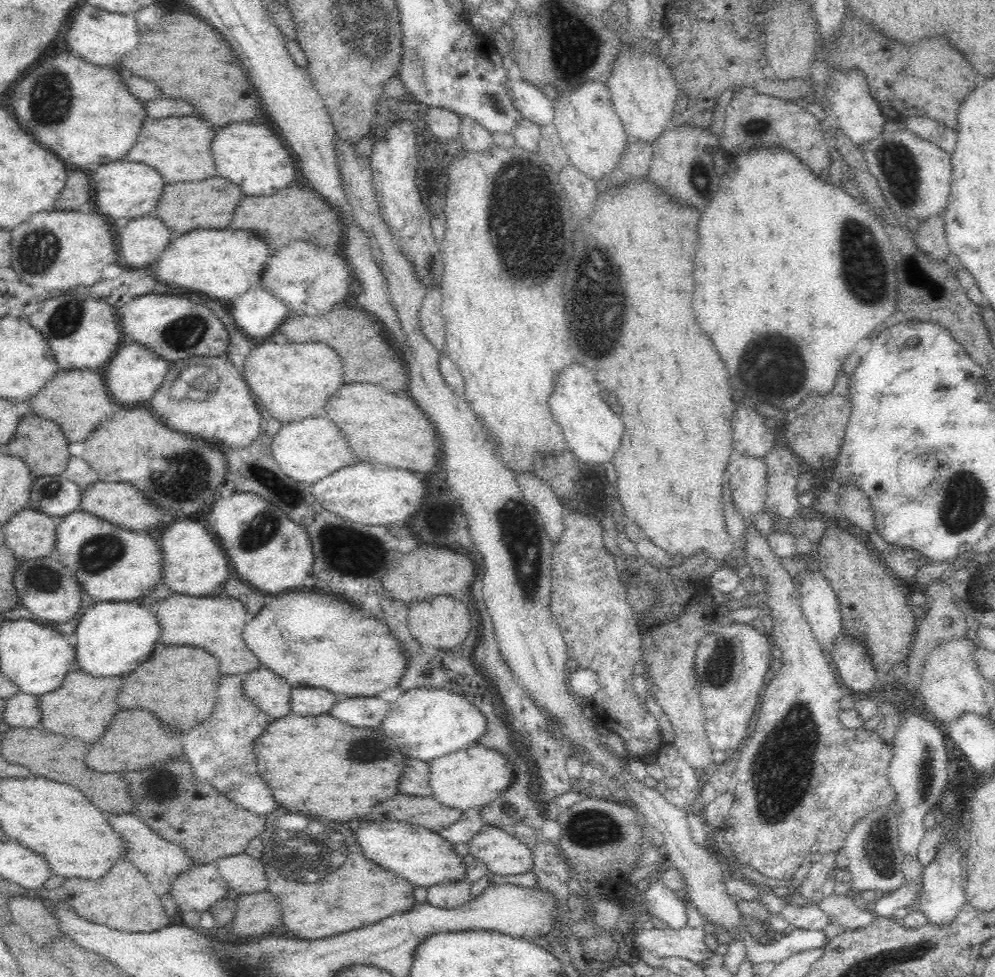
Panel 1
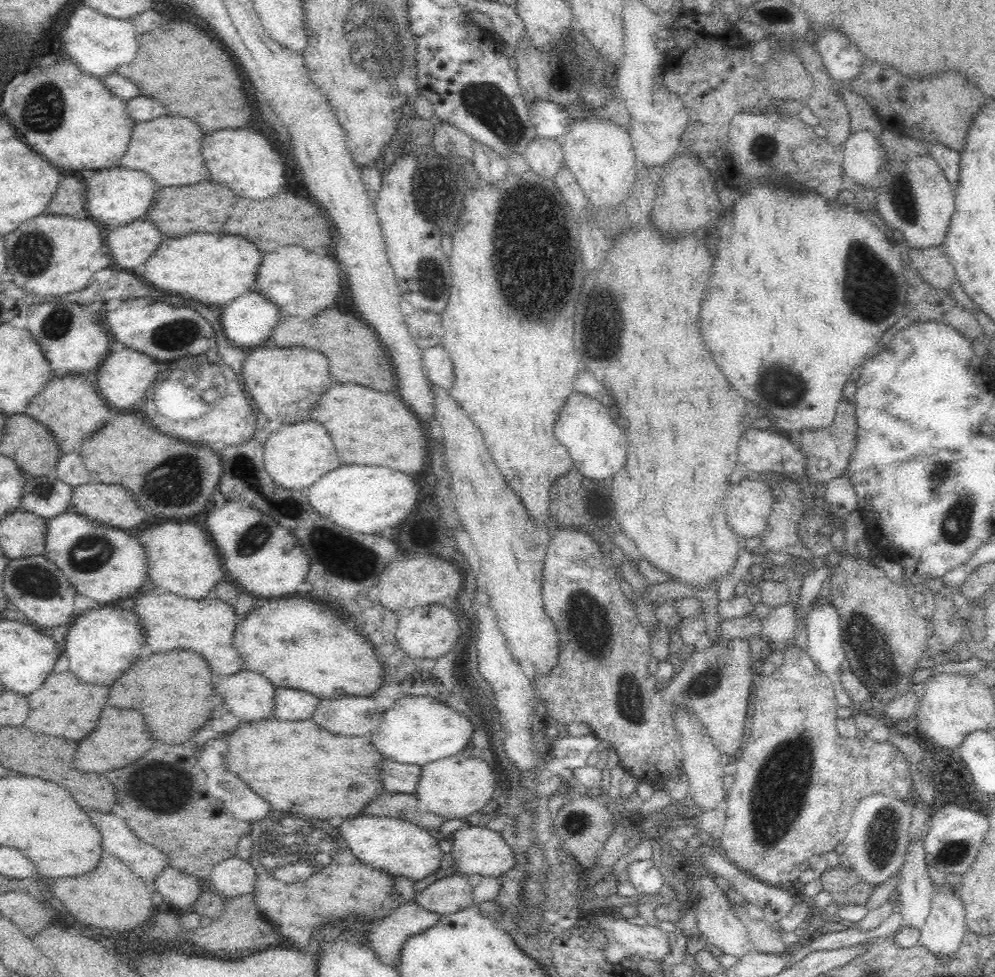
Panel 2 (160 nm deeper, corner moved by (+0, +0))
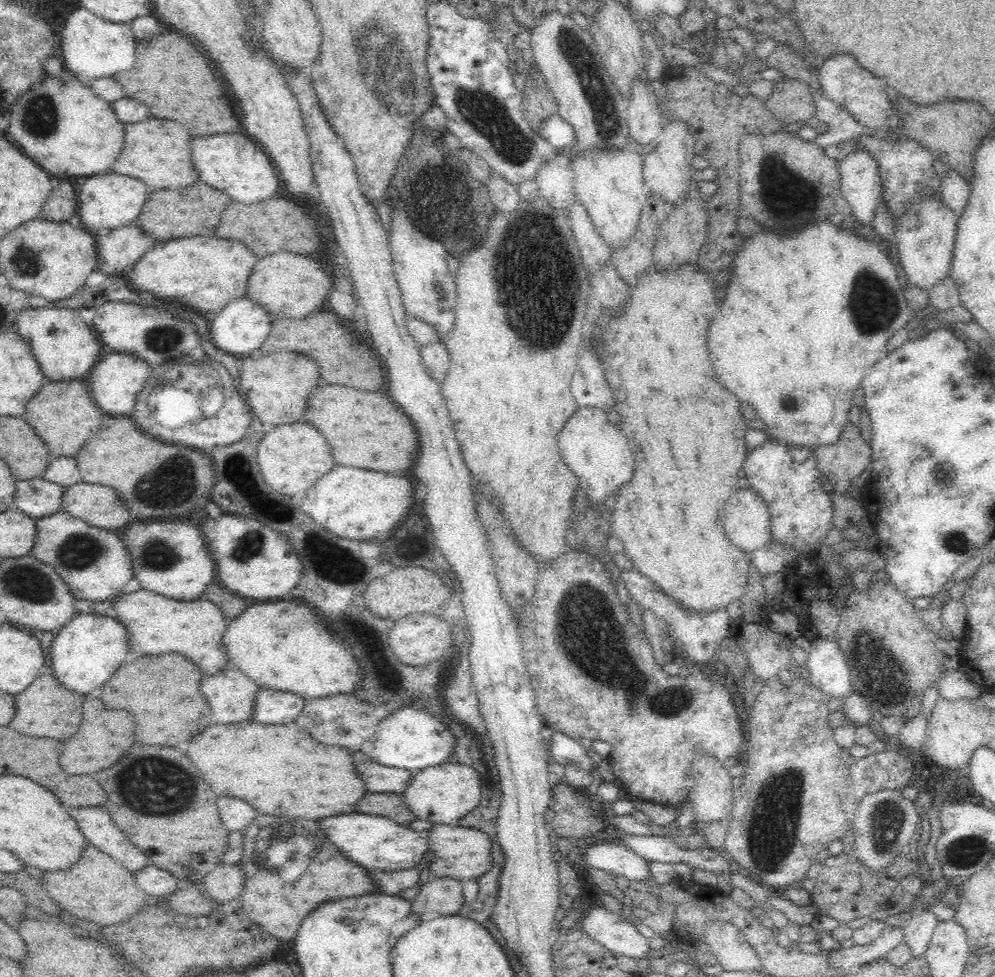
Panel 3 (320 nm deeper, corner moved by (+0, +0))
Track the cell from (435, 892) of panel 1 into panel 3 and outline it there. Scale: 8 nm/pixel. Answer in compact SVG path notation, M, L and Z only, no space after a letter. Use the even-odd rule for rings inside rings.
M431 878L423 887L419 888L419 892L411 904L412 915L417 917L424 912L437 912L440 915L456 915L459 908L462 908L464 895L462 895L462 882L451 878Z

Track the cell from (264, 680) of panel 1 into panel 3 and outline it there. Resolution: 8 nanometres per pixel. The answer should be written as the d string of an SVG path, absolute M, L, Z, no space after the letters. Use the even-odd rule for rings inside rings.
M221 669L218 674L208 676L200 682L200 690L206 696L214 724L230 724L248 720L254 708L254 698L260 687L254 681L250 680L240 670Z

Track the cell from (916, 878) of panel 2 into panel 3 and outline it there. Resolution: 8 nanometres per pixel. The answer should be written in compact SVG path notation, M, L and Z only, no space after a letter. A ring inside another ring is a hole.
M918 907L911 911L911 919L904 926L910 958L919 959L925 956L937 924L936 915L928 907Z

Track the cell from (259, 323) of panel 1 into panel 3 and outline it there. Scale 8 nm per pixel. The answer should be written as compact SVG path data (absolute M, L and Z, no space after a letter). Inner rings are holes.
M236 298L224 310L220 310L216 314L216 318L208 326L210 327L208 335L210 335L210 340L214 342L214 346L224 352L260 358L262 352L258 348L262 346L262 342L266 340L266 336L270 332L270 322L274 322L274 320L268 320L268 312L262 306L254 304L250 298ZM252 350L255 351L252 352ZM248 352L252 353L248 354Z

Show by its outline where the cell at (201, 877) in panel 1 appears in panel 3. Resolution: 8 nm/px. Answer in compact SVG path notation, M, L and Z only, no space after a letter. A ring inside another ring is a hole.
M148 864L142 870L133 871L138 887L145 892L150 901L159 896L167 896L177 888L179 880L167 870Z

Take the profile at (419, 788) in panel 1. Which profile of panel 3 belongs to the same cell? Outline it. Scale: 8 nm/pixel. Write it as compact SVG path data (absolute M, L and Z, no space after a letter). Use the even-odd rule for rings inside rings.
M360 750L352 752L352 760L356 766L356 772L360 772L362 776L364 788L370 793L402 795L413 773L409 770L382 766L366 757Z

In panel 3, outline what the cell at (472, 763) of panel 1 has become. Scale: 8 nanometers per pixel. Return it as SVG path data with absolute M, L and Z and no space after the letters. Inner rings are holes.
M450 759L412 773L410 782L402 792L402 799L416 818L427 820L430 824L455 826L454 822L464 818L478 806L481 782L478 772L472 766Z

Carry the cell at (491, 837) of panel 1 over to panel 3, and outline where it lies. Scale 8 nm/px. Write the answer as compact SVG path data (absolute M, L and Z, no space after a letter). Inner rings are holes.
M434 823L428 830L425 830L424 836L428 843L428 853L432 852L433 854L426 866L426 868L430 868L431 878L451 878L463 882L482 876L484 872L488 872L488 868L492 868L492 855L490 855L492 838L484 831L464 828L459 824L454 826Z

